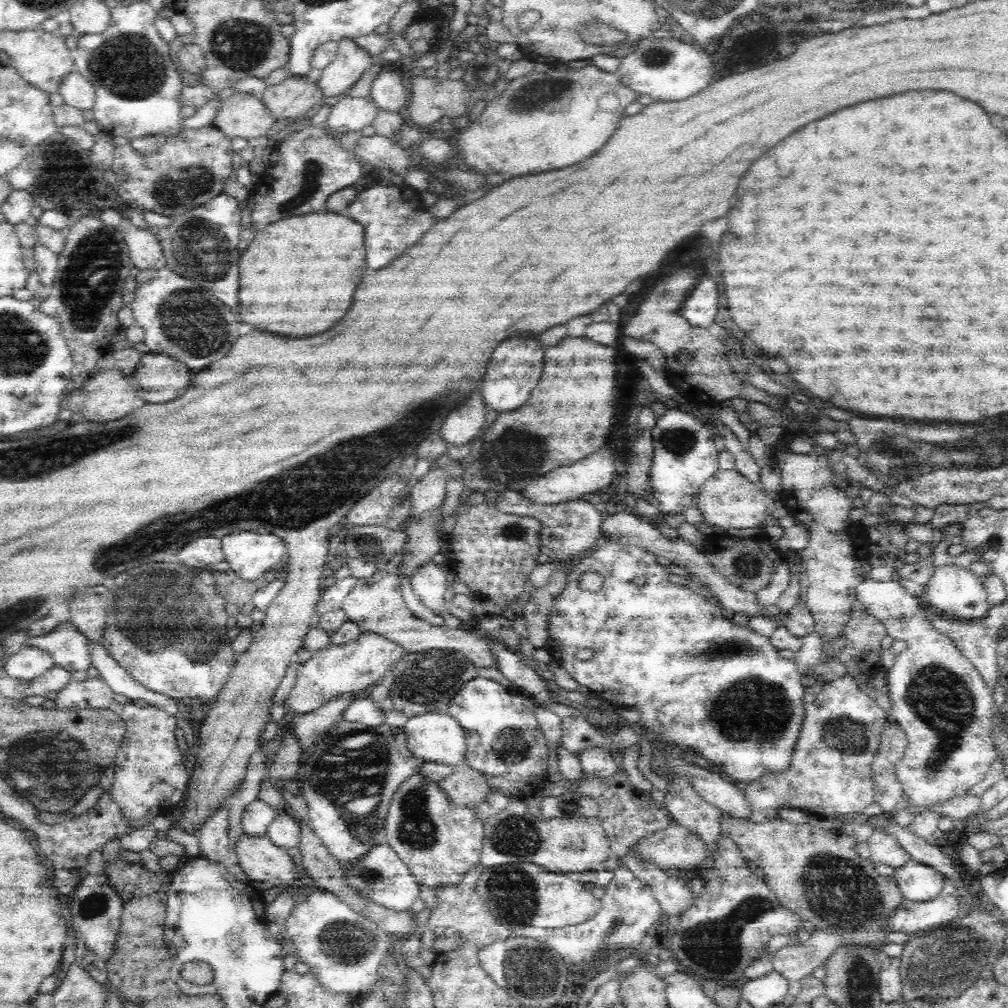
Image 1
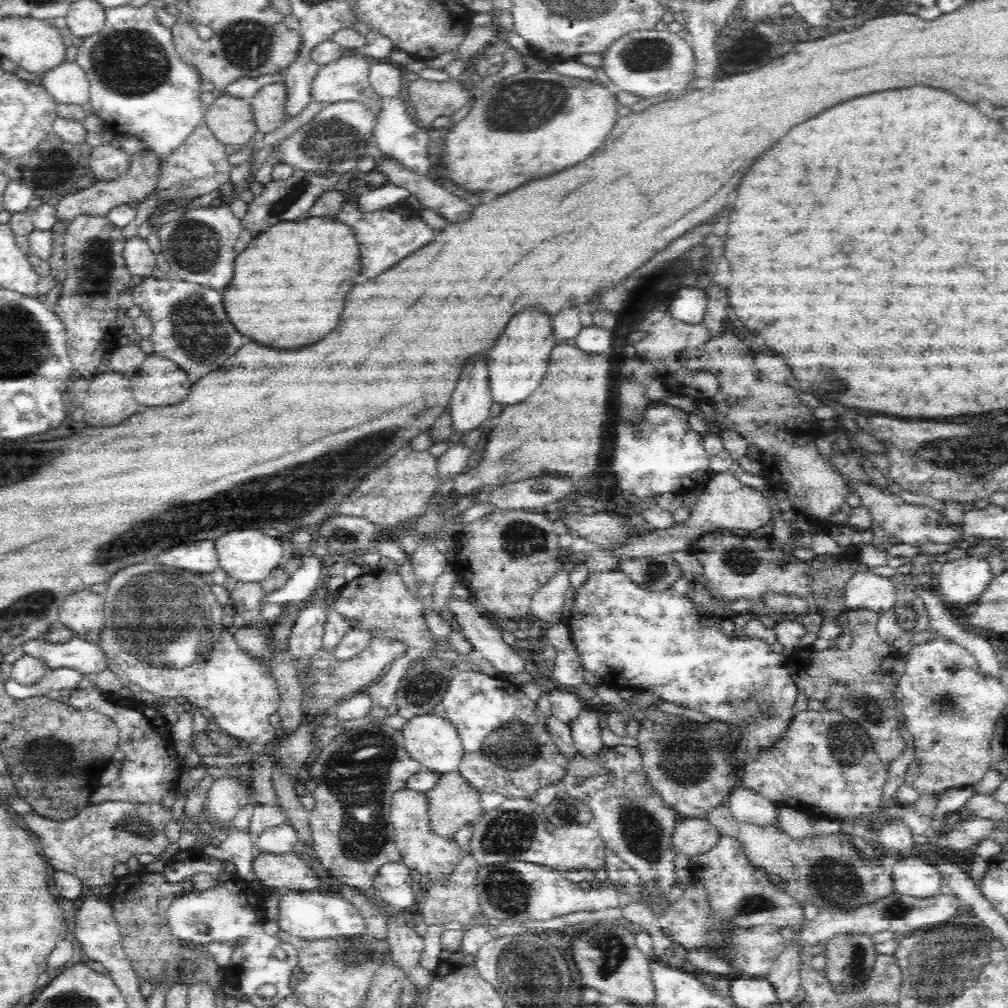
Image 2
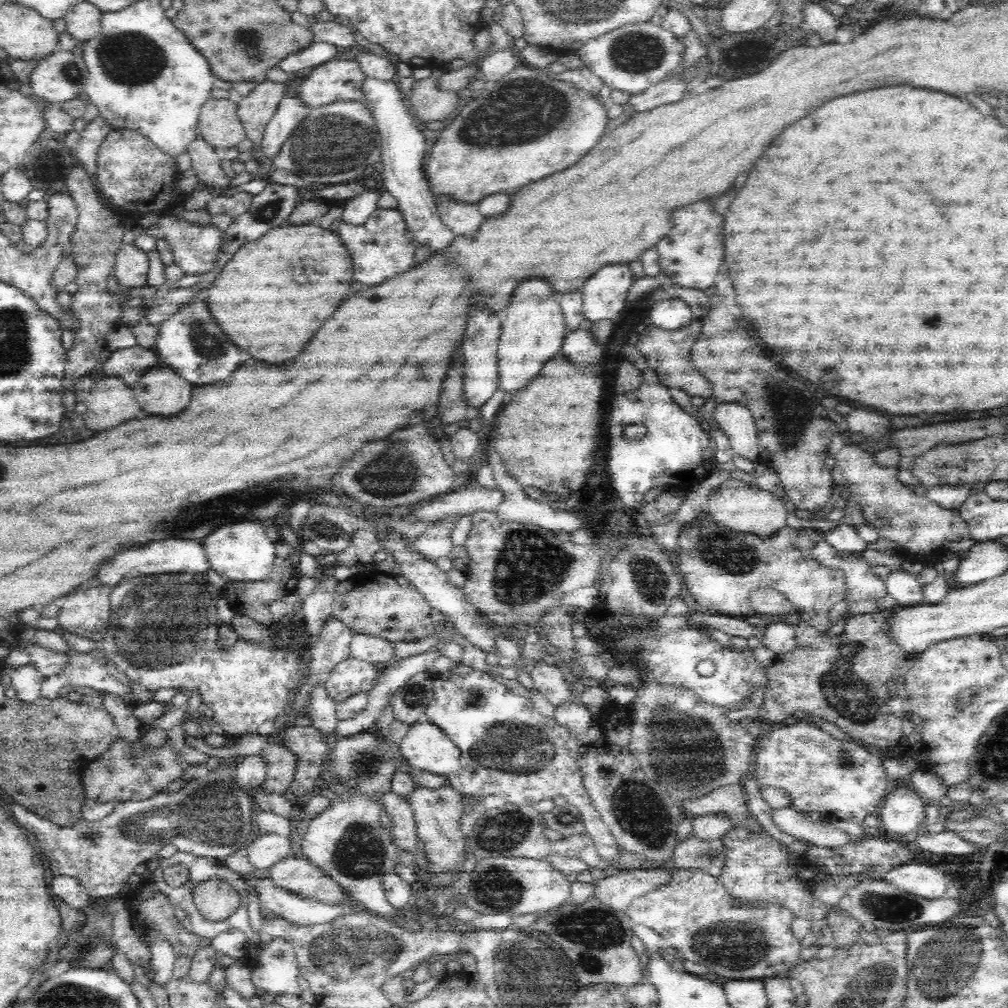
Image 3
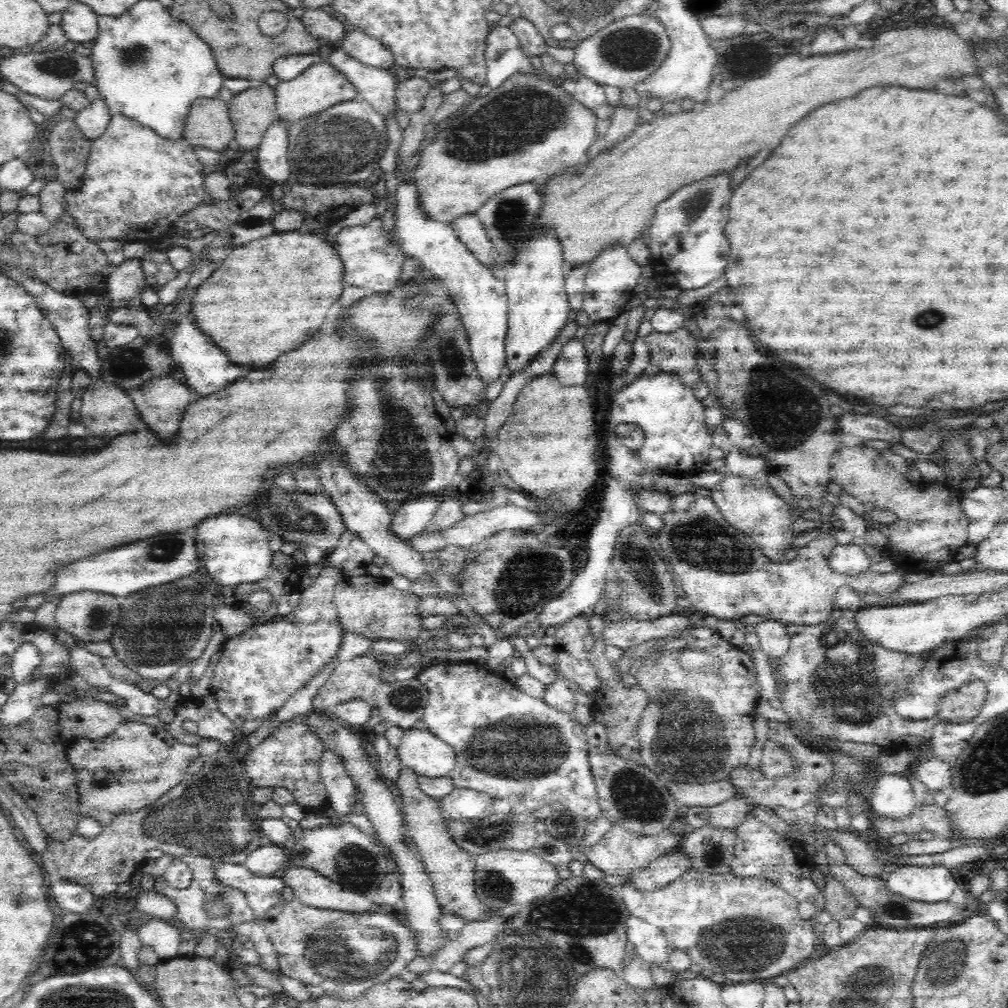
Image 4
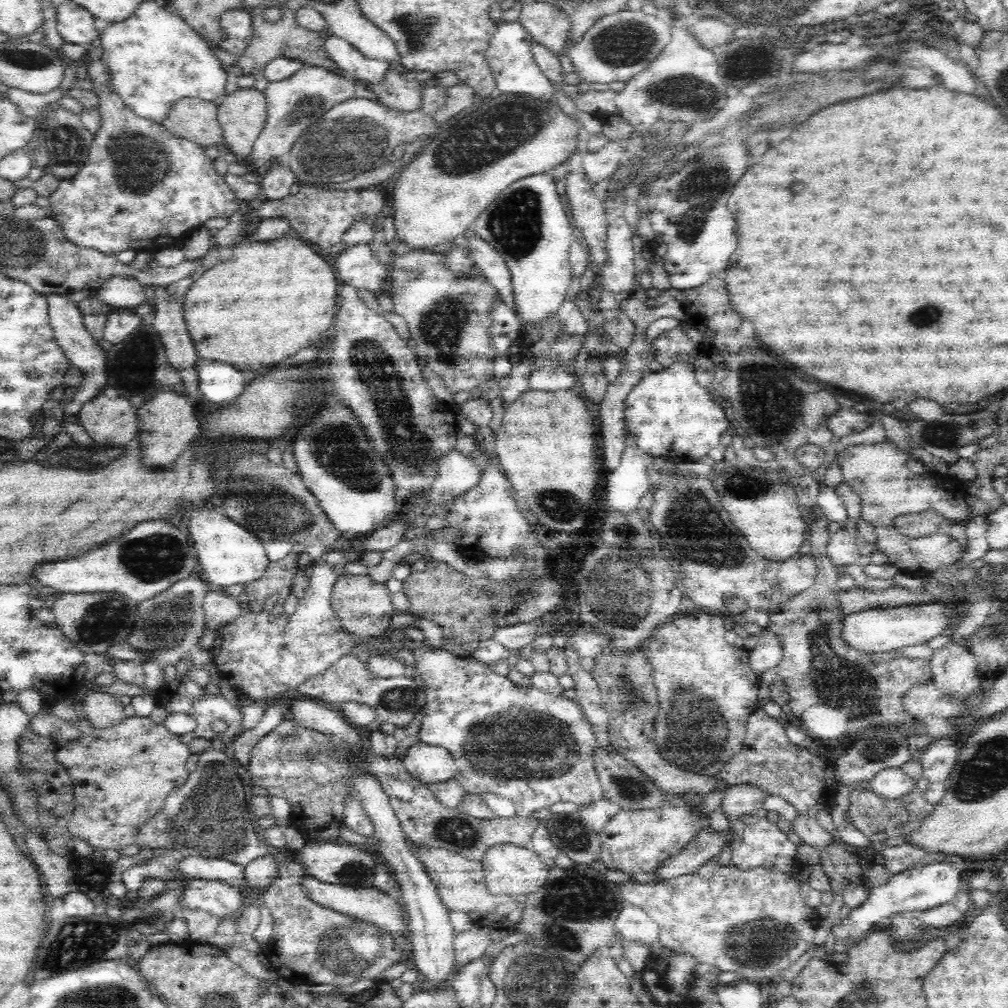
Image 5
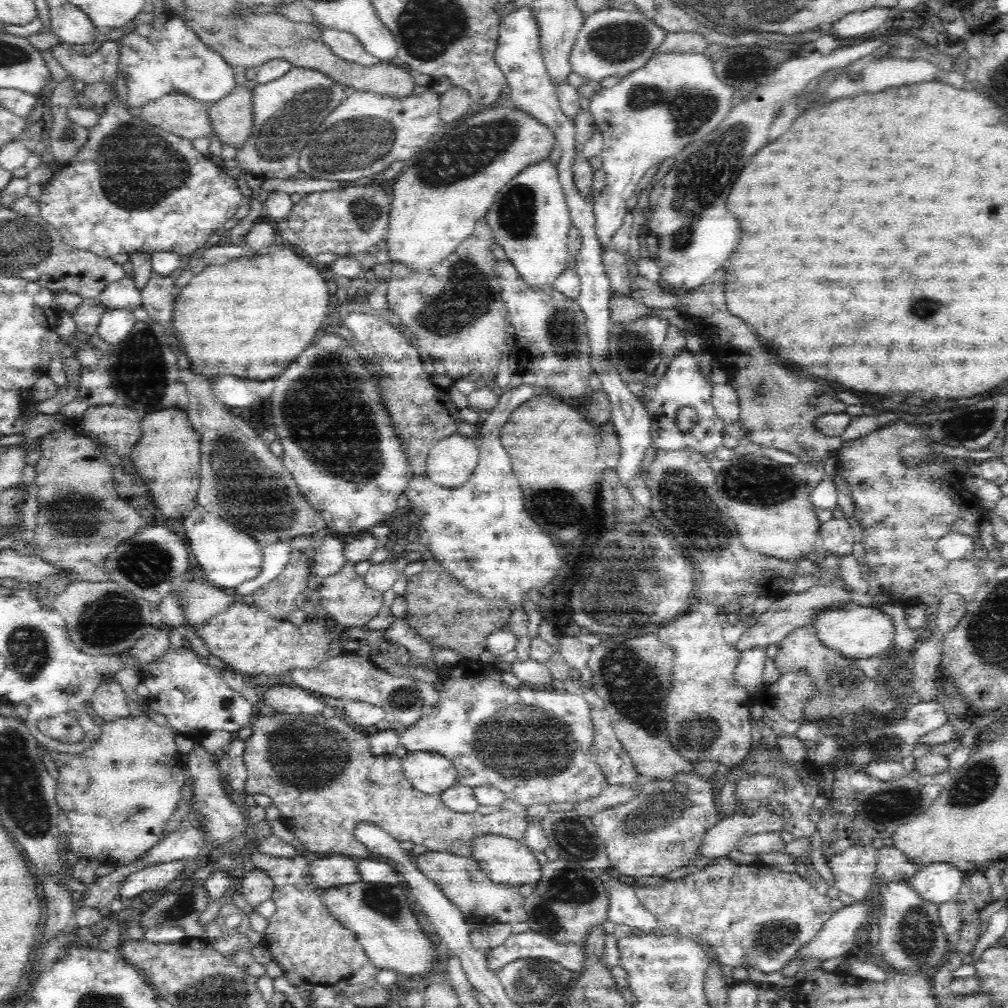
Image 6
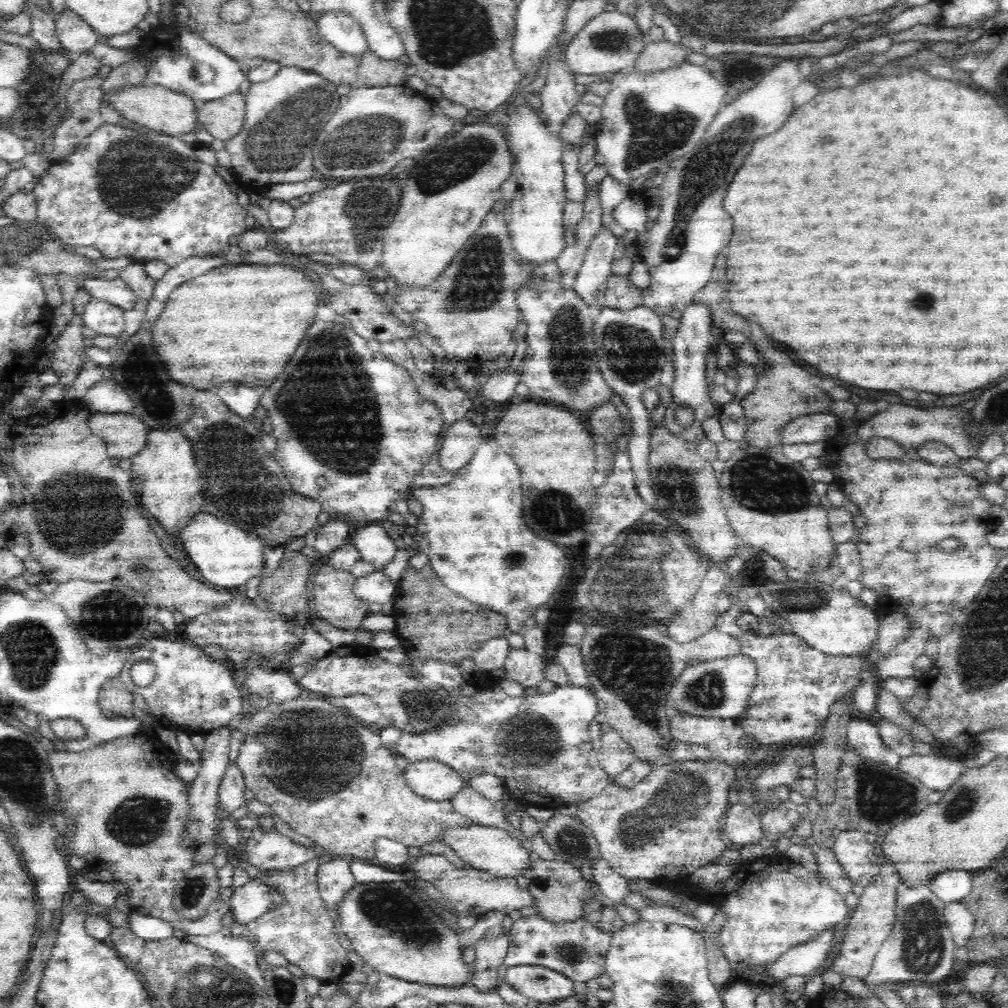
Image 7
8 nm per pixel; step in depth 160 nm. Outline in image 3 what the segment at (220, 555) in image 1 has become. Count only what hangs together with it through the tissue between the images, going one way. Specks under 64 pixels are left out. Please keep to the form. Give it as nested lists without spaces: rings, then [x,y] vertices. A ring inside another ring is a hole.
[[[162,540],[144,544],[140,548],[132,548],[120,552],[110,562],[104,562],[98,572],[98,580],[108,586],[116,586],[120,580],[128,576],[144,576],[144,574],[170,574],[170,572],[198,572],[204,574],[211,569],[204,544],[198,540]]]

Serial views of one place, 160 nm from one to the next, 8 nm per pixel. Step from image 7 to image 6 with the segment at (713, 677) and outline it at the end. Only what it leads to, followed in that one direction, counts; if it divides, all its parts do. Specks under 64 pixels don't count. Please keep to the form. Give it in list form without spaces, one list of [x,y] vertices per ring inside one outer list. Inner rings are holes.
[[[756,647],[741,653],[736,665],[736,681],[748,690],[751,697],[755,697],[761,689],[767,658],[766,647]]]

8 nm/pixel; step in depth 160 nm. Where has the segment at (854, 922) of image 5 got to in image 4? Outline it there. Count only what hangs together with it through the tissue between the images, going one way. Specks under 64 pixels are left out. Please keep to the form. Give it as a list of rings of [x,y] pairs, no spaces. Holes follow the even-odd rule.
[[[914,865],[895,868],[885,883],[892,894],[926,903],[948,900],[956,886],[949,868]]]

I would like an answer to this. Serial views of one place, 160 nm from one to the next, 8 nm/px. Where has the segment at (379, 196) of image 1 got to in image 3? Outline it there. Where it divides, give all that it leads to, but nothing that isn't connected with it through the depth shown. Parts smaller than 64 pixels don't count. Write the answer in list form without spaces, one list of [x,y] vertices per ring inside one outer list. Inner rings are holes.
[[[379,209],[363,224],[340,222],[338,236],[351,253],[354,264],[354,280],[366,286],[376,286],[394,274],[402,274],[415,264],[417,242],[408,233],[402,212],[397,209]]]

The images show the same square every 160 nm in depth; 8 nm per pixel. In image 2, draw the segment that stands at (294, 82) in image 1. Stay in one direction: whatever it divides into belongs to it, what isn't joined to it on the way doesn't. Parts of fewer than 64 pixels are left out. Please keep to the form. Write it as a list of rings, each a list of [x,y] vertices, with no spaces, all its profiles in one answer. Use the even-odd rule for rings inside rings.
[[[282,83],[264,85],[252,99],[257,129],[268,134],[280,128],[287,116],[287,86]]]

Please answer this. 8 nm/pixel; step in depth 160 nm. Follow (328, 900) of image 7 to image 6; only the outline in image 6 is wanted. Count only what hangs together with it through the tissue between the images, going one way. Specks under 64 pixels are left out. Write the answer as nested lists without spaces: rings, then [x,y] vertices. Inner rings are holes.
[[[324,854],[309,862],[312,882],[320,888],[335,888],[361,881],[357,859],[342,854]]]

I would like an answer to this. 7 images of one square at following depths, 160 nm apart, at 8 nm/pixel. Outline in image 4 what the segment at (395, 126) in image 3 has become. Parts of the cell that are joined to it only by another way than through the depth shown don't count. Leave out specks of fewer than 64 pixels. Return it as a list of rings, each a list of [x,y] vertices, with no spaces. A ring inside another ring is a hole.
[[[343,49],[334,50],[334,52],[330,54],[327,62],[335,66],[344,76],[346,76],[354,85],[358,98],[364,98],[366,103],[384,119],[384,122],[387,122],[391,117],[396,120],[397,78],[391,70],[372,68],[368,67],[368,65],[360,64],[360,62],[348,56],[348,53],[345,53]],[[399,152],[396,157],[395,177],[398,179],[396,190],[396,221],[395,236],[400,243],[402,251],[408,257],[417,258],[422,262],[423,272],[428,276],[440,278],[444,288],[448,288],[448,296],[452,296],[452,302],[456,304],[462,324],[468,332],[468,345],[470,355],[476,365],[478,377],[484,386],[490,386],[496,382],[506,364],[506,353],[504,353],[504,342],[507,336],[508,326],[508,296],[504,294],[504,282],[496,280],[494,274],[480,264],[465,244],[459,241],[452,229],[451,224],[432,220],[420,201],[420,189],[416,187],[415,181],[406,179],[410,172],[410,158],[403,158]]]

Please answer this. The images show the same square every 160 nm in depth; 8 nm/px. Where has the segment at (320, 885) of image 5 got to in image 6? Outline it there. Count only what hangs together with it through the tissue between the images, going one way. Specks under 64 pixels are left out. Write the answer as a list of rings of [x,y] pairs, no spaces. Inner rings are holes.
[[[361,880],[341,887],[320,888],[317,894],[343,926],[356,935],[367,961],[374,967],[396,970],[411,978],[423,977],[444,958],[437,941],[423,927],[405,885],[372,884]]]

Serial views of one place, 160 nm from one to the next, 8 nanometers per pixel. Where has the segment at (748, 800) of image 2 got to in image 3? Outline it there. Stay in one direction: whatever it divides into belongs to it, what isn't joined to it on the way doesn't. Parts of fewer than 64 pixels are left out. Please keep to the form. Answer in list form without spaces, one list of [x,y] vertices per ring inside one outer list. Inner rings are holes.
[[[791,807],[771,808],[772,822],[797,840],[808,840],[815,846],[837,848],[850,843],[851,836],[834,828],[823,828],[816,817],[802,814]]]

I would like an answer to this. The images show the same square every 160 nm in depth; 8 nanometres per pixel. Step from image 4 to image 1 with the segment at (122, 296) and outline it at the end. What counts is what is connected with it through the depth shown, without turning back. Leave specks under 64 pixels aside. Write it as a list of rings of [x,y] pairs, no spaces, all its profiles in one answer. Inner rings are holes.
[[[127,217],[122,219],[119,229],[123,233],[135,271],[160,269],[167,266],[156,229],[147,230],[134,226]]]

